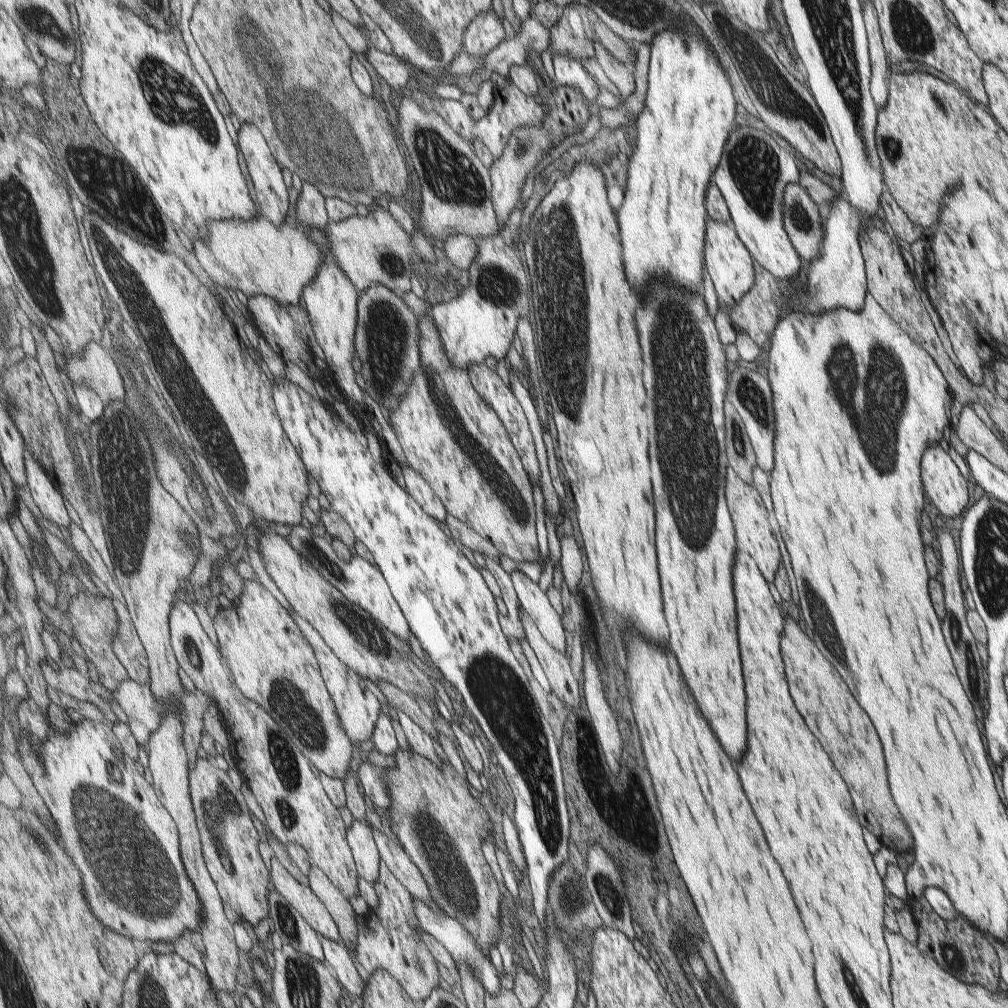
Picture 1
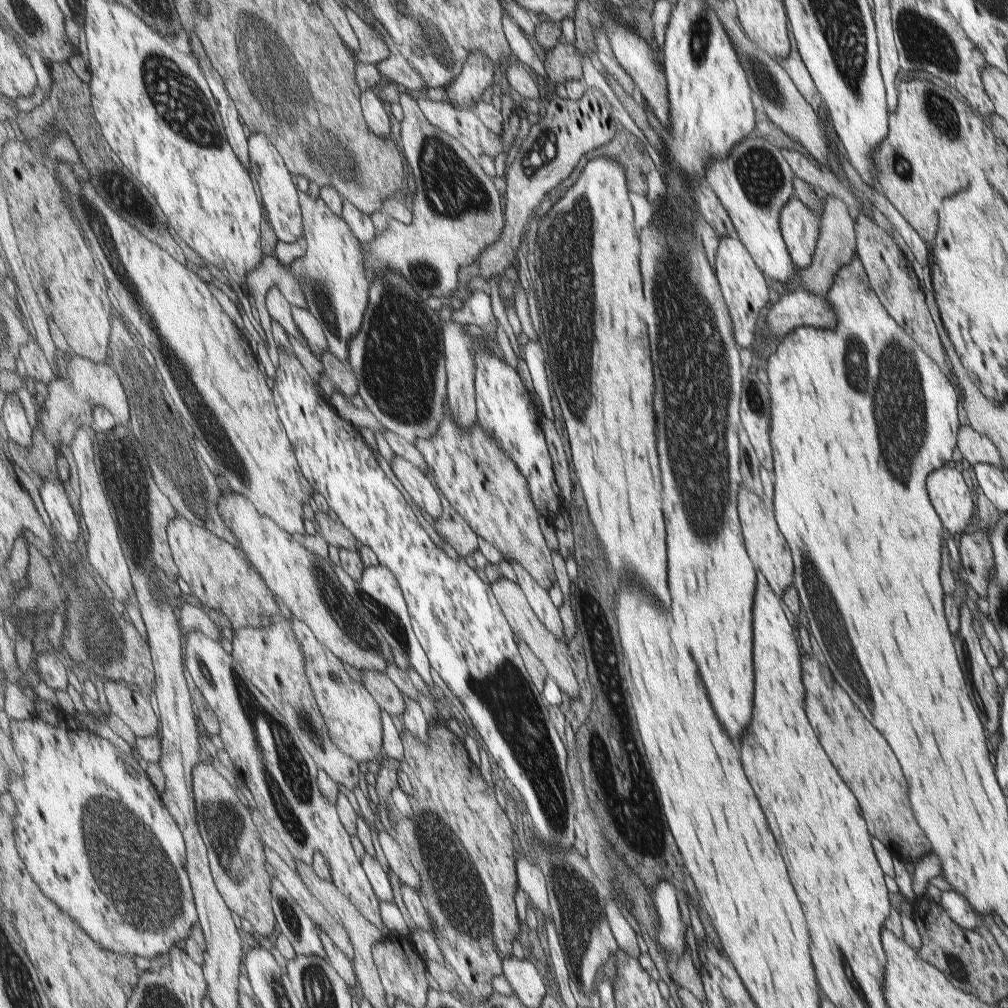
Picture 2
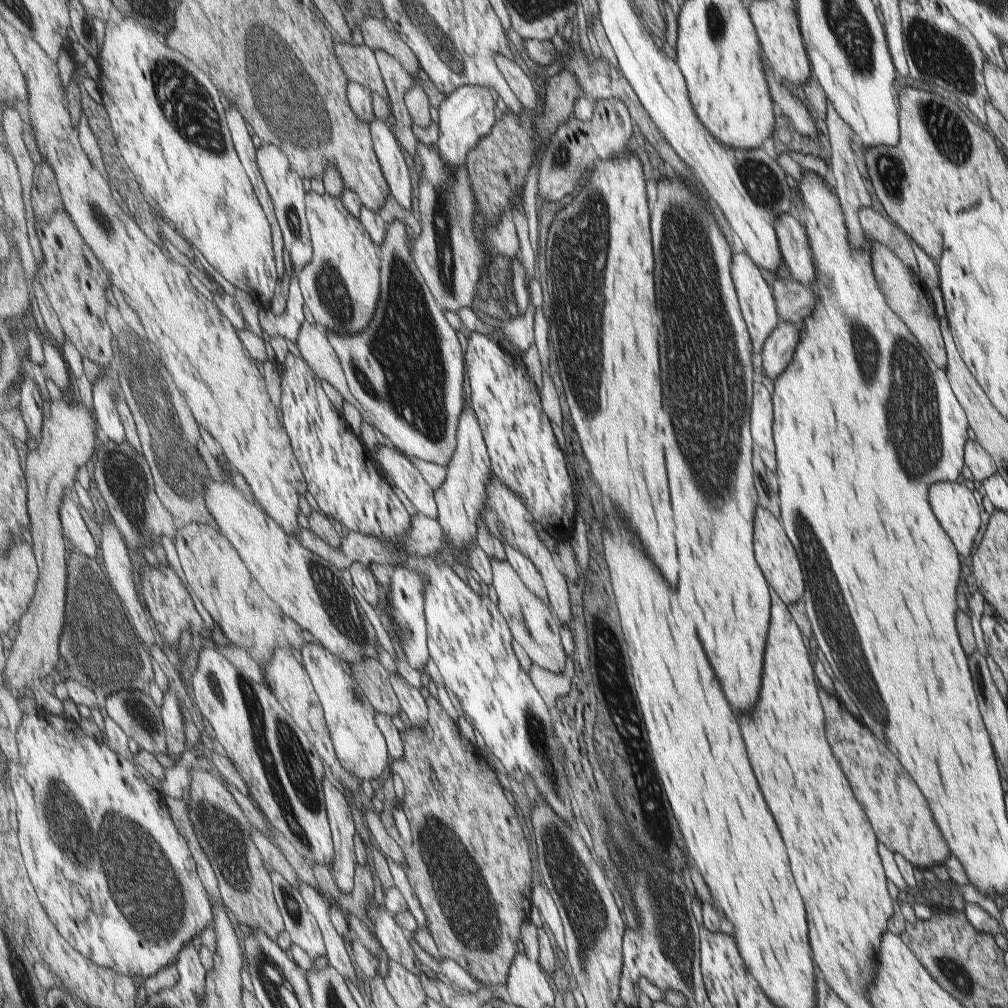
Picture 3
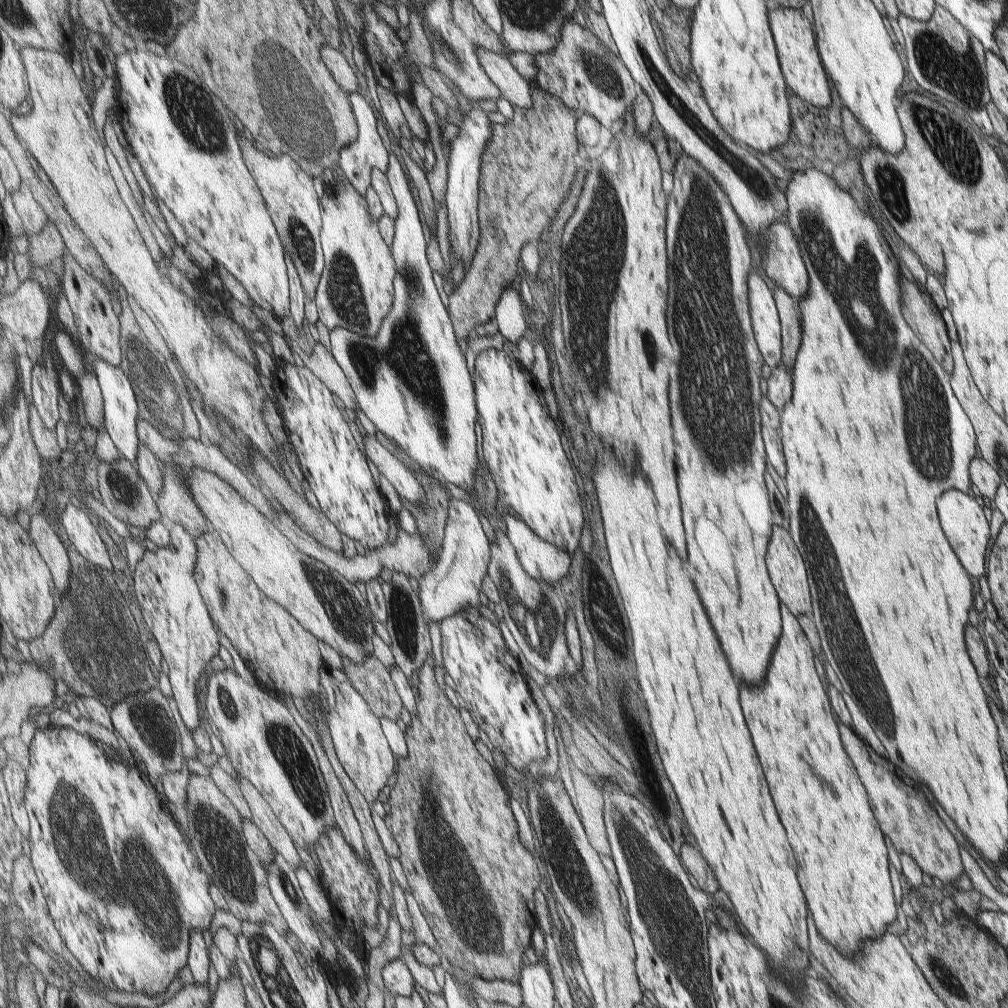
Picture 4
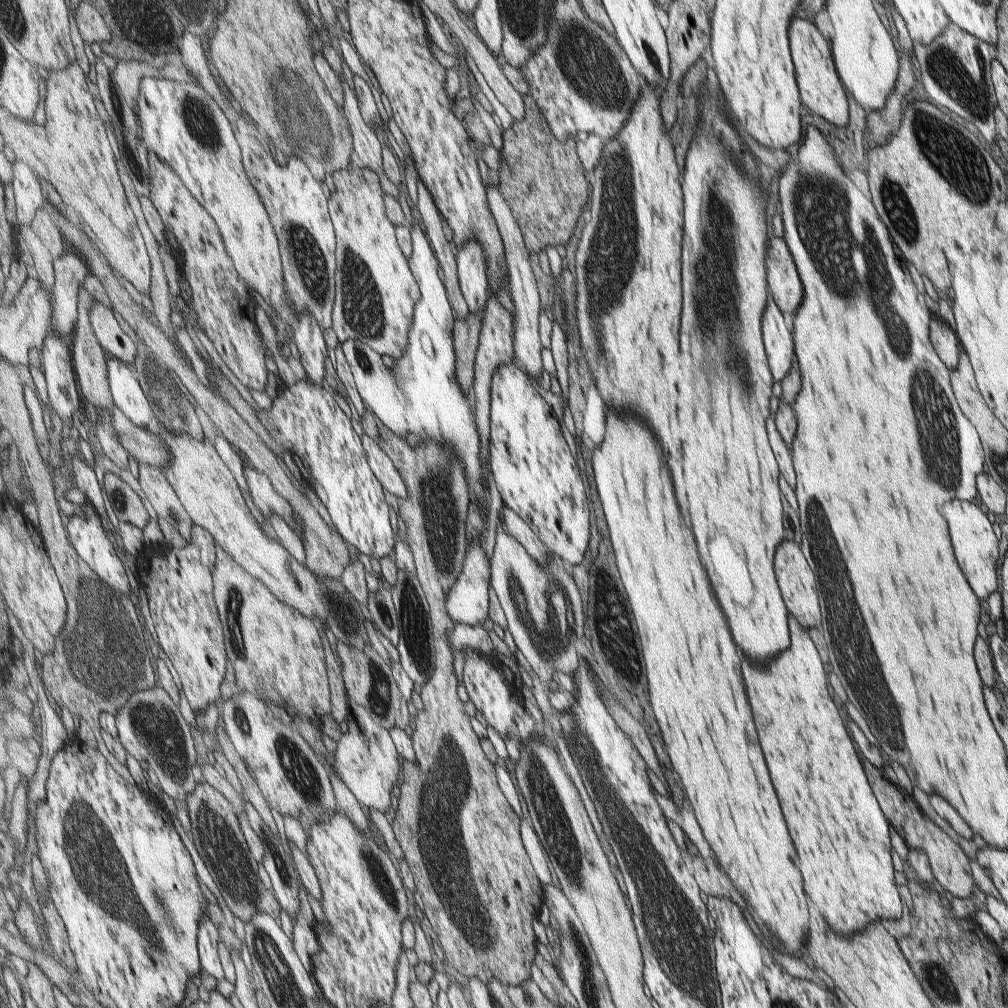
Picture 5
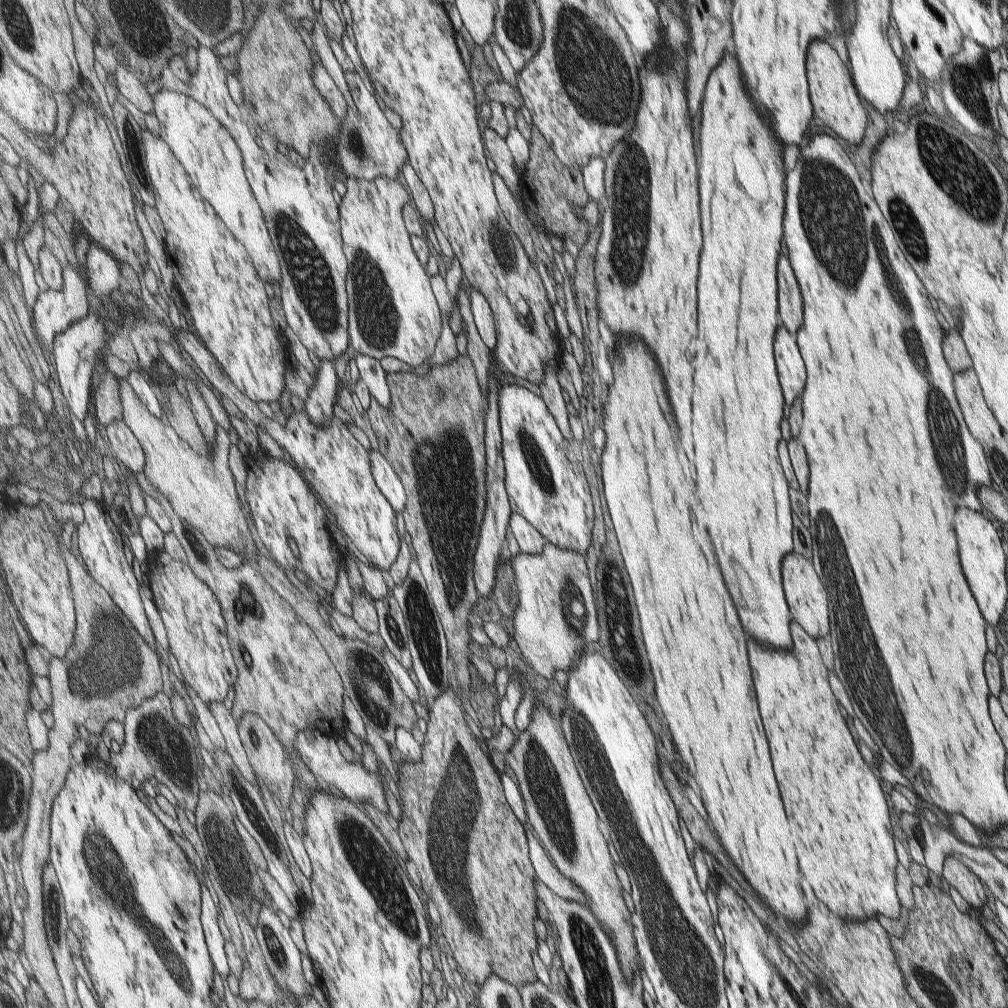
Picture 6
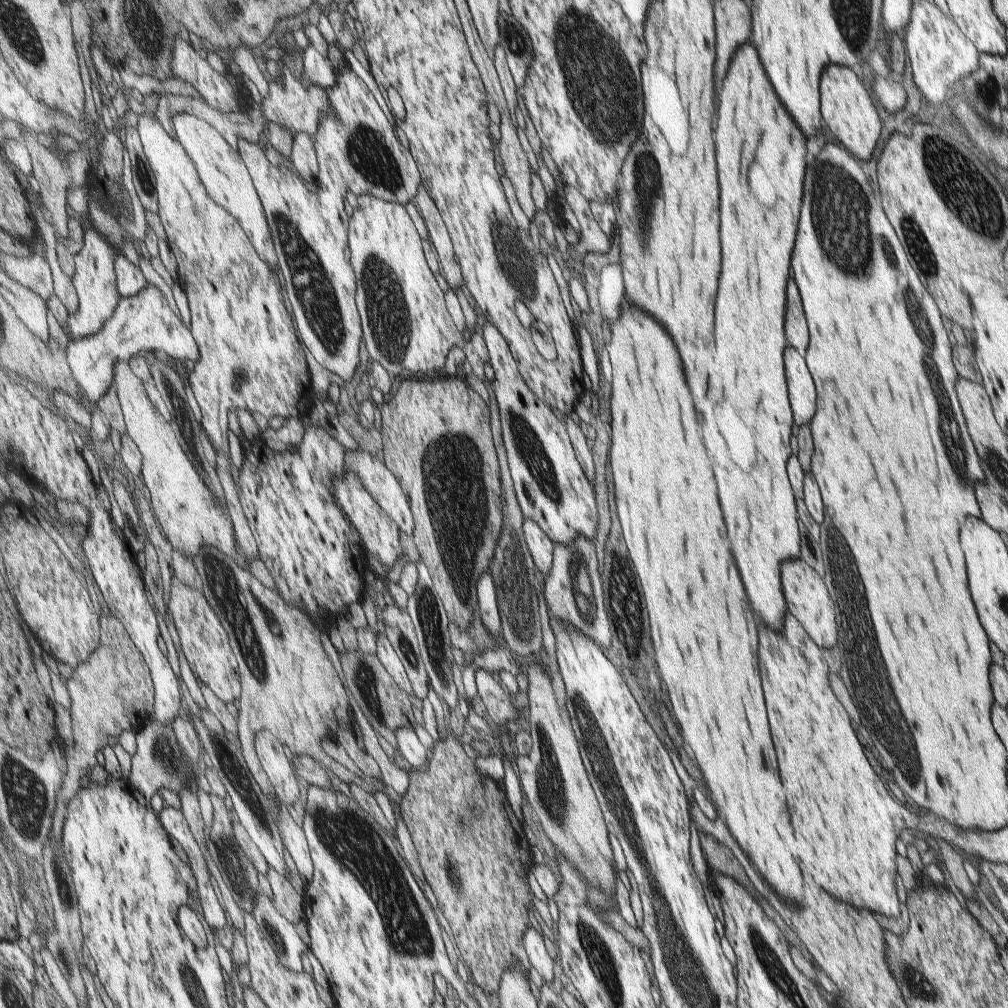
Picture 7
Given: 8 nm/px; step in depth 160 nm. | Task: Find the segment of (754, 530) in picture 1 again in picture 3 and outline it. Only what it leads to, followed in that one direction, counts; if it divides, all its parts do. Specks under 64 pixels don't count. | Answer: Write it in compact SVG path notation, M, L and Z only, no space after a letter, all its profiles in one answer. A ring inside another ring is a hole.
M757 508L755 522L759 522L759 526L755 526L754 554L762 575L769 588L773 589L784 603L793 604L803 596L804 584L801 568L799 568L797 556L791 548L791 542L787 542L787 536L781 532L779 520L775 520L767 510Z

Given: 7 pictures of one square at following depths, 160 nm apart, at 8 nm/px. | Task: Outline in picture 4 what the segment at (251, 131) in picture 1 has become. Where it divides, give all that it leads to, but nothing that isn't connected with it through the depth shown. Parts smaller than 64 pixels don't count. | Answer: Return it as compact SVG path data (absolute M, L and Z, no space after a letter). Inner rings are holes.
M241 136L241 144L243 157L262 190L269 213L274 215L282 245L289 250L295 262L306 296L315 301L315 296L318 296L317 286L323 278L326 262L321 244L321 228L323 228L321 199L315 192L313 176L293 156L267 156L247 136Z

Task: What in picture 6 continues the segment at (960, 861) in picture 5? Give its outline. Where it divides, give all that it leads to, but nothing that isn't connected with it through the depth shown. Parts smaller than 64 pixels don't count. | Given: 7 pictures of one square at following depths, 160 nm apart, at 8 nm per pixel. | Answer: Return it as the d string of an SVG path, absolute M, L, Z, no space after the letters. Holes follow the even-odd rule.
M945 857L940 878L943 887L953 886L973 910L981 909L985 904L981 881L957 858Z

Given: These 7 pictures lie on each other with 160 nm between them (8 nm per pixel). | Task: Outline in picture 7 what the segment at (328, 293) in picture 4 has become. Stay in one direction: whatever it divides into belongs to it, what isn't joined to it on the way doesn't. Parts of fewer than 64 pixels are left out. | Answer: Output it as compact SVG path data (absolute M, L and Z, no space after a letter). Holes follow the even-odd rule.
M373 195L356 196L357 210L349 218L349 248L358 275L358 306L362 316L364 342L371 362L379 361L390 373L398 377L405 370L411 373L429 373L441 370L447 364L447 354L459 342L461 327L451 318L434 271L429 266L423 237L406 206L390 203Z

